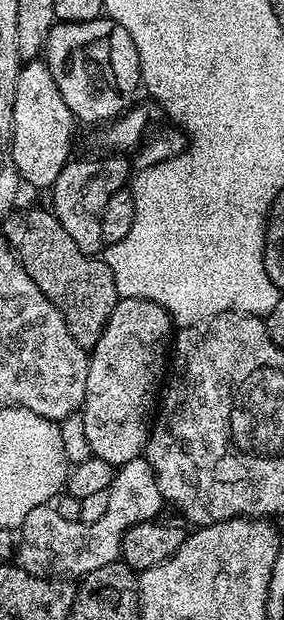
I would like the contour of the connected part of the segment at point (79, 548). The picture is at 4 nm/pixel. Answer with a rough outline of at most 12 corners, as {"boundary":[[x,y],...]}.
{"boundary":[[143,455],[119,465],[98,522],[51,503],[18,529],[19,567],[83,578],[166,508]]}

